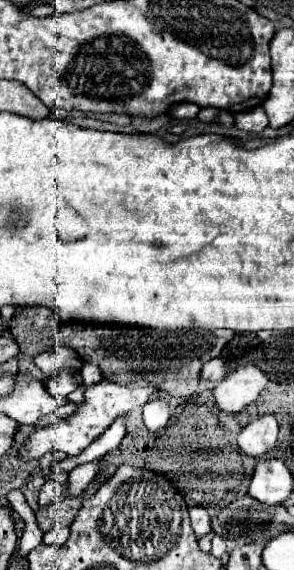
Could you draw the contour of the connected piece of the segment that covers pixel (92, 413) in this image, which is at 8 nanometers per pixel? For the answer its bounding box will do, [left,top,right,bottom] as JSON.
[19,380,161,460]

